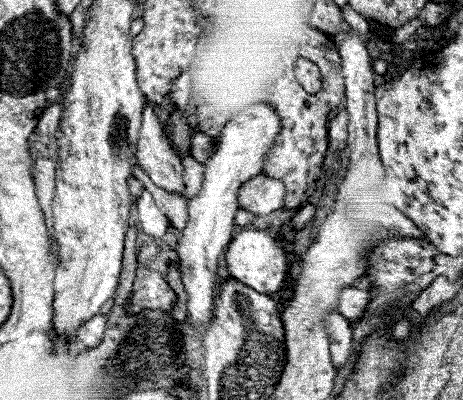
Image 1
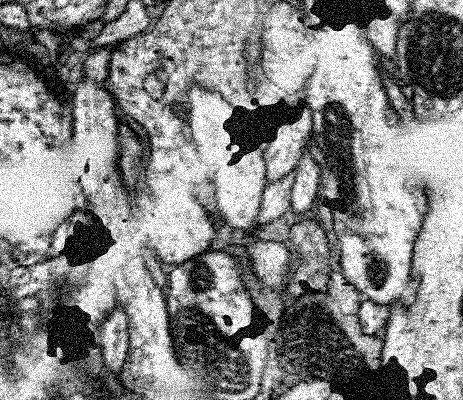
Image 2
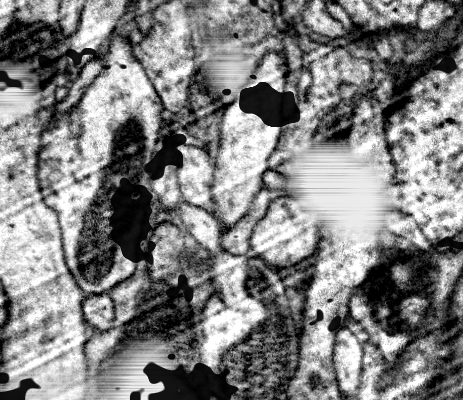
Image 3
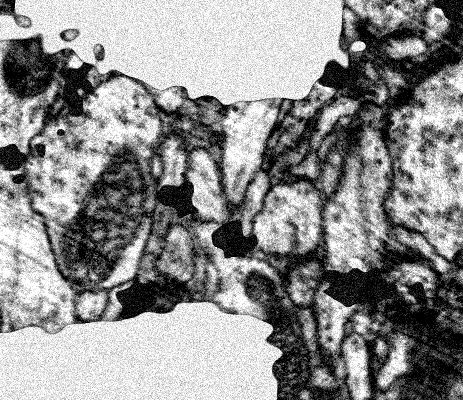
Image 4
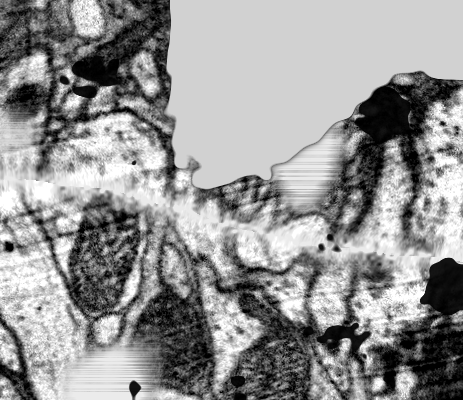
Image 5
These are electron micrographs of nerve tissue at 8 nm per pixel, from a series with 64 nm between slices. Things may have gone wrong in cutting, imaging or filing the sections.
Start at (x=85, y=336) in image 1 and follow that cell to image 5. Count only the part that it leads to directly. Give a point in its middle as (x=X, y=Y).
(x=104, y=330)

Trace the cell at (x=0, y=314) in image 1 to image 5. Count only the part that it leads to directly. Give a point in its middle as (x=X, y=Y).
(x=0, y=345)

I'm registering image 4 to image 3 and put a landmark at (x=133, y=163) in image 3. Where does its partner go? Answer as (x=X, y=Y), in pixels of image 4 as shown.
(x=131, y=172)

